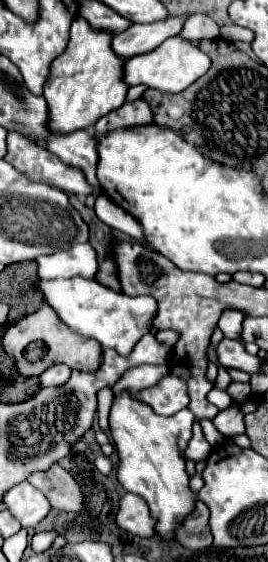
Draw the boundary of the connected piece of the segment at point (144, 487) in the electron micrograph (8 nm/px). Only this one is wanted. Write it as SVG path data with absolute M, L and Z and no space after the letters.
M127 390L115 394L109 412L109 432L119 454L117 480L127 492L145 498L149 512L157 522L155 532L165 542L175 542L175 530L183 526L197 502L195 492L189 488L189 474L183 460L183 450L191 438L193 418L193 412L187 408L169 418L161 418L151 406L137 402L137 396Z

